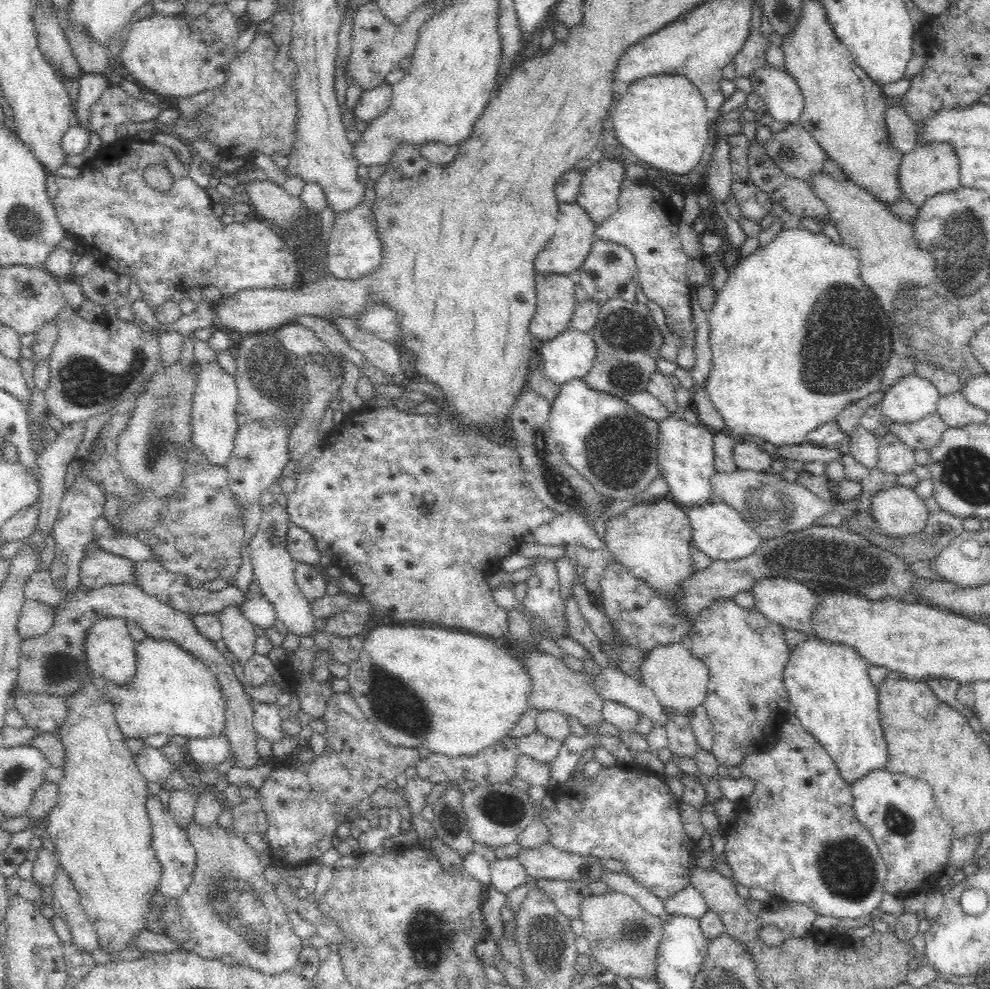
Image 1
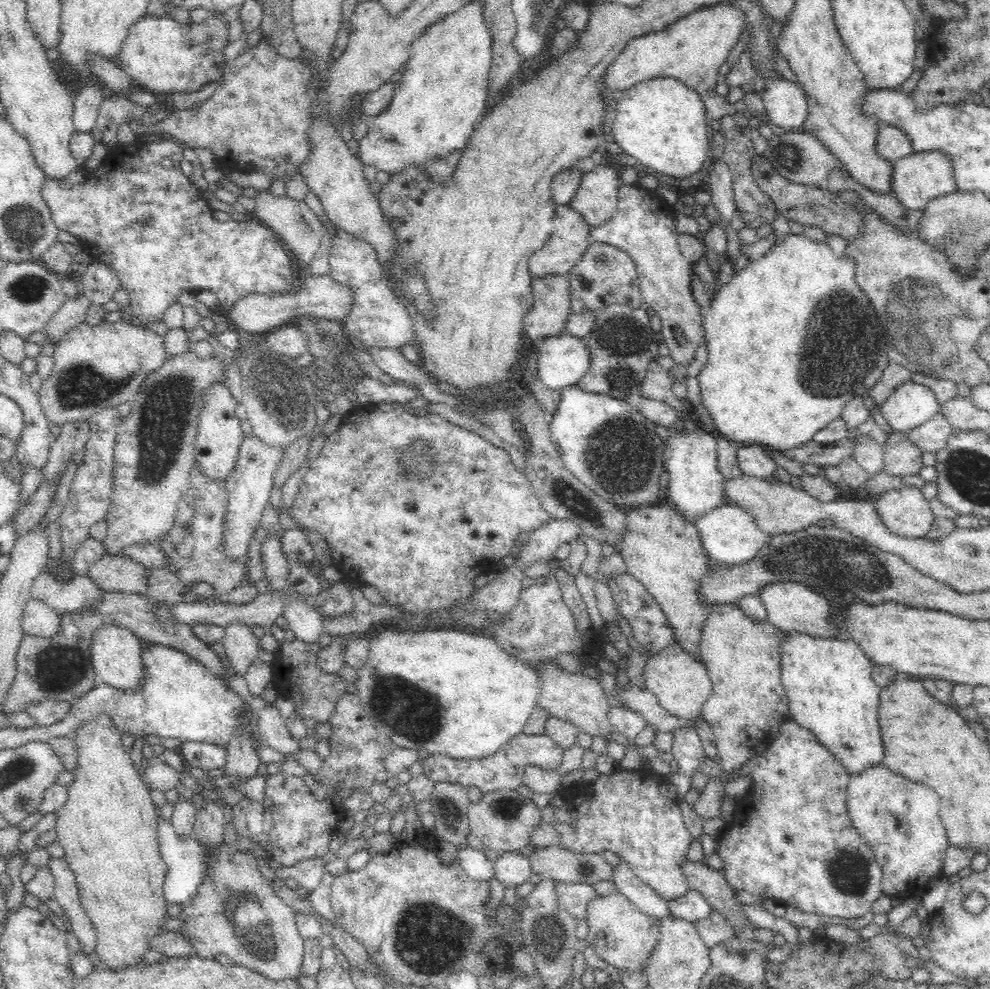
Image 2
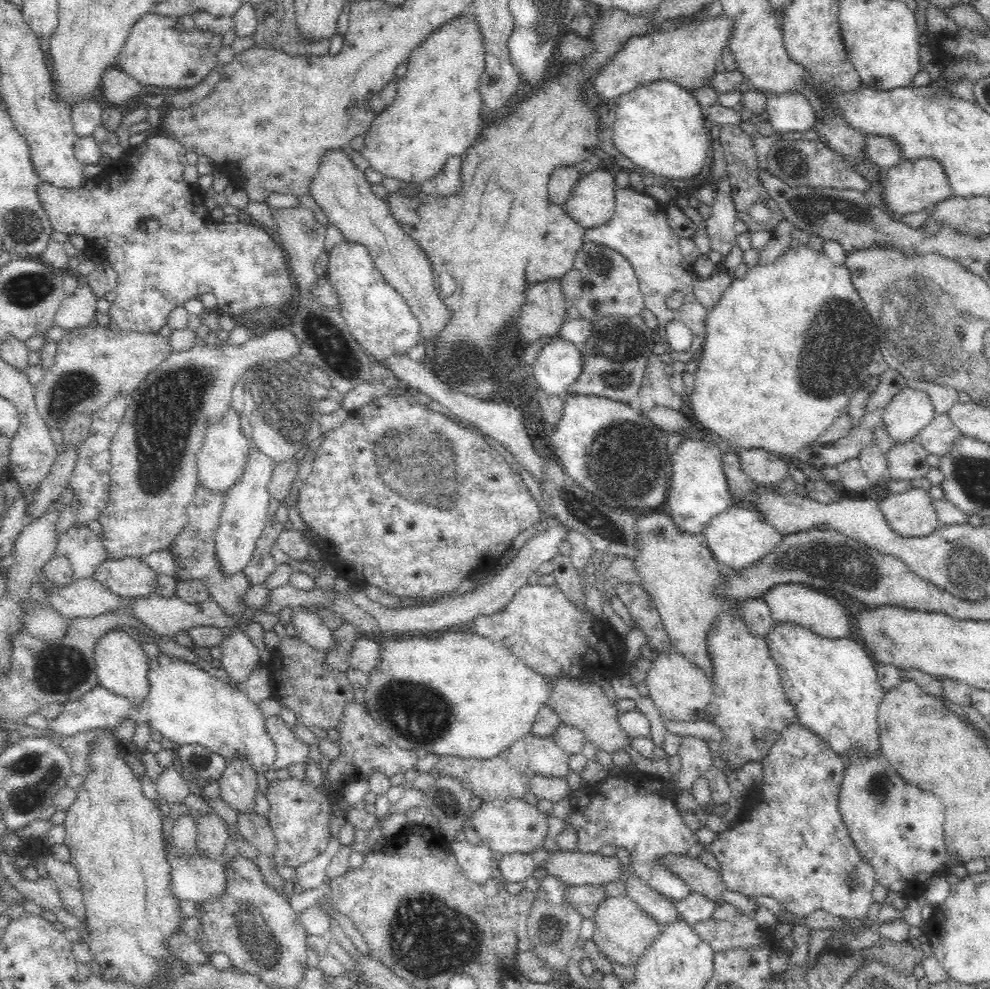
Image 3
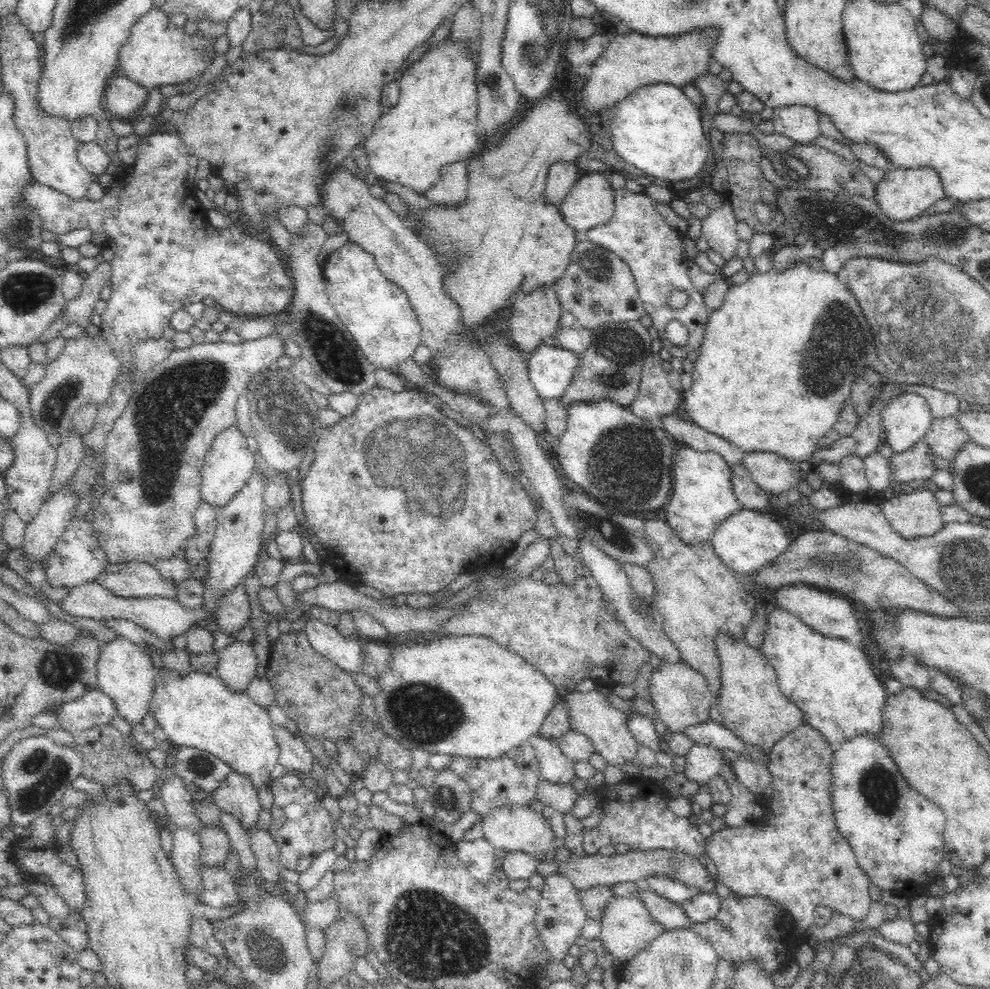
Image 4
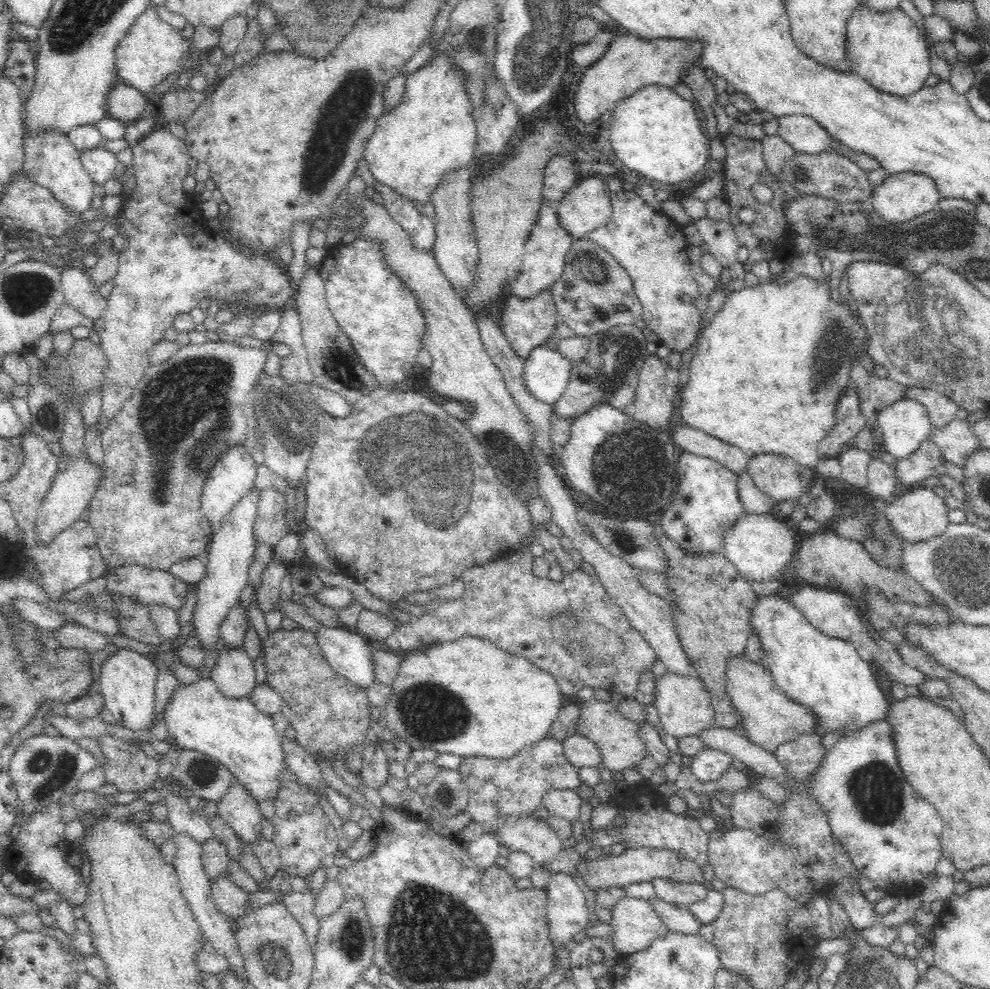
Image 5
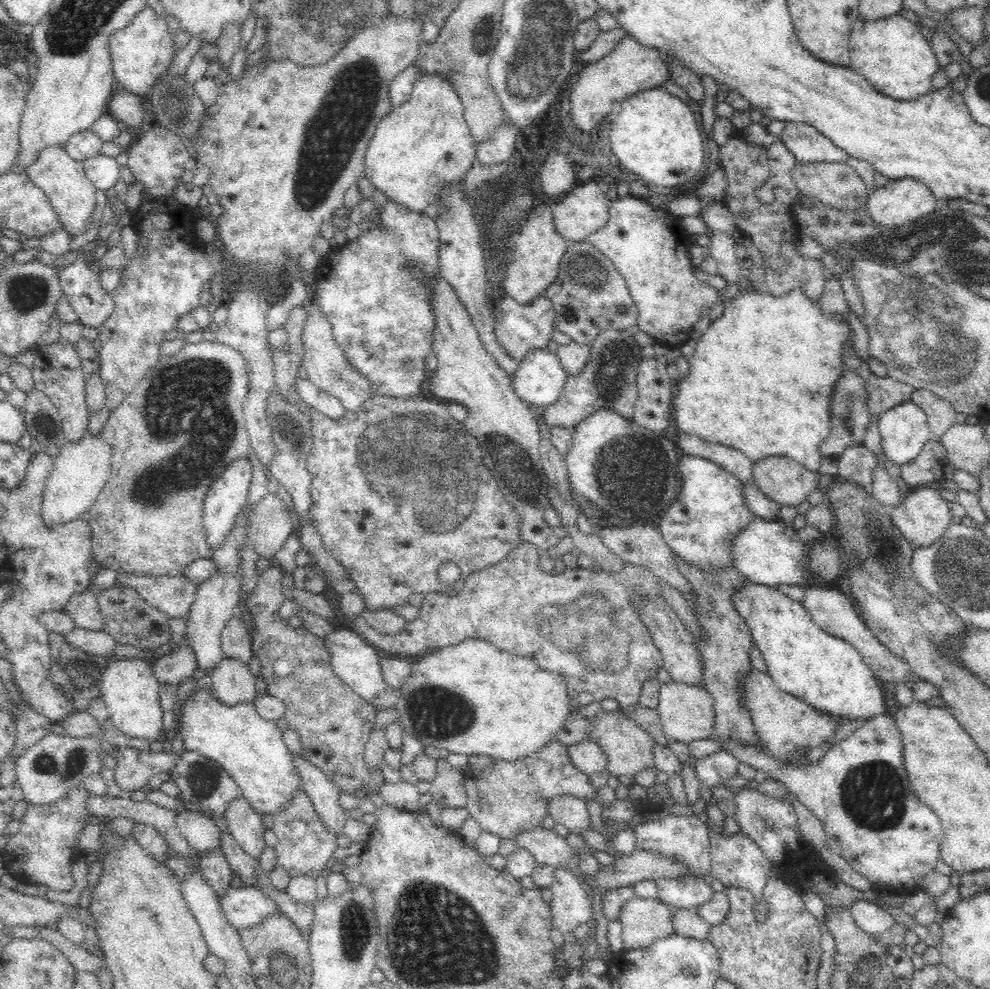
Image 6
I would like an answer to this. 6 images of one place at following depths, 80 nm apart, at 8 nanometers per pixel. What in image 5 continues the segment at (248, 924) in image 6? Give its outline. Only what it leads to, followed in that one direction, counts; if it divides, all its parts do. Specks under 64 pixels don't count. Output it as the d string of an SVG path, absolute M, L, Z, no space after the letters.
M227 875L209 880L212 901L230 921L236 921L236 918L242 918L254 910L254 907L249 908L248 905L245 905L250 902L250 897L248 897L250 893L238 887Z

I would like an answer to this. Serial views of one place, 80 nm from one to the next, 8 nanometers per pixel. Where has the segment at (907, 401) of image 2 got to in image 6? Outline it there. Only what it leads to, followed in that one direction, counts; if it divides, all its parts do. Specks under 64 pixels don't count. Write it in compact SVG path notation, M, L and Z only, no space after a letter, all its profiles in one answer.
M911 400L902 402L882 412L877 422L879 435L881 436L881 458L888 459L892 463L902 467L915 462L915 459L923 450L924 444L931 437L927 416L924 410L916 406Z

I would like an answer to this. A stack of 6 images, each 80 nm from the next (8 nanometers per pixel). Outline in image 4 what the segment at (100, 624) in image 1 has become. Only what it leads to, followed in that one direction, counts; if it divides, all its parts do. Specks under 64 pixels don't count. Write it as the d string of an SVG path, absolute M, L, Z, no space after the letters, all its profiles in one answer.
M117 635L117 639L100 645L97 688L113 700L116 714L132 726L141 724L150 708L154 676L156 676L156 669L152 665L152 658L131 640Z

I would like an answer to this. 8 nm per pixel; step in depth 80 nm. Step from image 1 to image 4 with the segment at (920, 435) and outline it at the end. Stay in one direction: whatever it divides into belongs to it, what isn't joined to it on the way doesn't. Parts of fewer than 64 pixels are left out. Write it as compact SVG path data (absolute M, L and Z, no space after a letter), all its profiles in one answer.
M956 415L933 418L930 428L924 434L924 440L935 455L945 459L947 463L971 442L970 435L958 425Z

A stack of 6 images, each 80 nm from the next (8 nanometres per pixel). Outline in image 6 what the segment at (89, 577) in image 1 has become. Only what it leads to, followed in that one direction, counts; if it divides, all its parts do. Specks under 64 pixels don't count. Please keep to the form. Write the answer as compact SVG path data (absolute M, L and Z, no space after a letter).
M118 572L114 586L134 588L146 603L169 618L187 618L194 603L197 585L182 574L174 577L148 577L133 572Z

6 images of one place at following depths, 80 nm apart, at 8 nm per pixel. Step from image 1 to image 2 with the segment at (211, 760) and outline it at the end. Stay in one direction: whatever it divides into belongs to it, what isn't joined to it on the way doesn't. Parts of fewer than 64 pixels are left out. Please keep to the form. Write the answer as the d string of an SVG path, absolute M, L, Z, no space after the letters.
M183 741L177 752L188 769L202 768L209 771L224 768L226 764L226 747L214 746L207 742Z

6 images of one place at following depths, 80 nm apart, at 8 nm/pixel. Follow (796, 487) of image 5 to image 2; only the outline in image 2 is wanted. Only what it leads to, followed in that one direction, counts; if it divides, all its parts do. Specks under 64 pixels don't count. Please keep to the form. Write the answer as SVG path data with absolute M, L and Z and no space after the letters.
M740 445L737 464L744 475L758 479L772 479L777 475L776 462L762 445Z

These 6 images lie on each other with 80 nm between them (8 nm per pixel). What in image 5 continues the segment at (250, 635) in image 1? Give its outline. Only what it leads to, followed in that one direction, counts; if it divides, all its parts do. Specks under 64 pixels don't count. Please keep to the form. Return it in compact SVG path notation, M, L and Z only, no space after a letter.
M244 647L223 650L211 670L211 679L226 698L248 697L255 686L255 673Z

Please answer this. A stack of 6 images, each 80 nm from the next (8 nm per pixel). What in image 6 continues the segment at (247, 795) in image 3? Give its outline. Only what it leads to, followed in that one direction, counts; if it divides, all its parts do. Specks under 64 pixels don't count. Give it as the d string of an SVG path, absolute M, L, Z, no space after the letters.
M240 793L226 806L222 817L235 843L241 846L246 854L257 859L265 849L265 827L262 825L260 814L254 812Z

